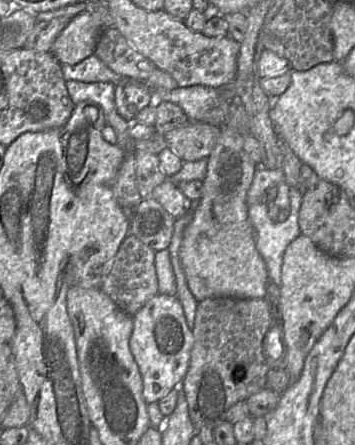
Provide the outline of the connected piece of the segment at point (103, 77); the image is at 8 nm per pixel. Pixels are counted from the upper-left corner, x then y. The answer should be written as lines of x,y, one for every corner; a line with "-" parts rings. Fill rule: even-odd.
95,54
75,65
61,64
61,69
66,81
110,82
117,85
124,78
122,75
112,71

